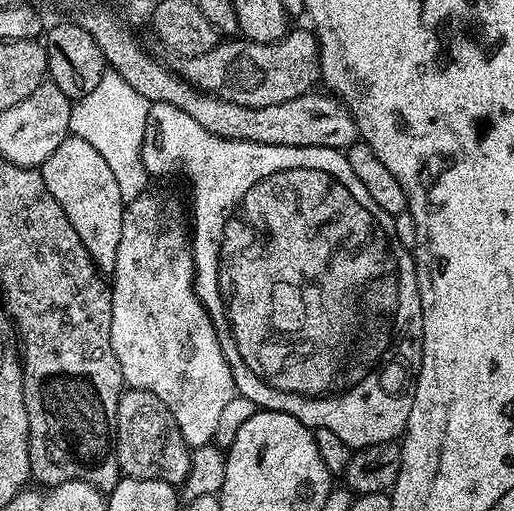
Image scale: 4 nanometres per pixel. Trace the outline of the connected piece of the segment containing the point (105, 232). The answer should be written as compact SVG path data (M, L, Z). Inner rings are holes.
M70 133L65 136L59 149L55 149L55 153L51 153L51 157L47 157L47 161L41 164L39 170L51 197L59 201L63 213L67 213L67 221L75 225L75 233L79 233L98 271L116 271L115 257L119 254L119 236L123 233L126 203L107 161L99 157L98 151L88 141Z

